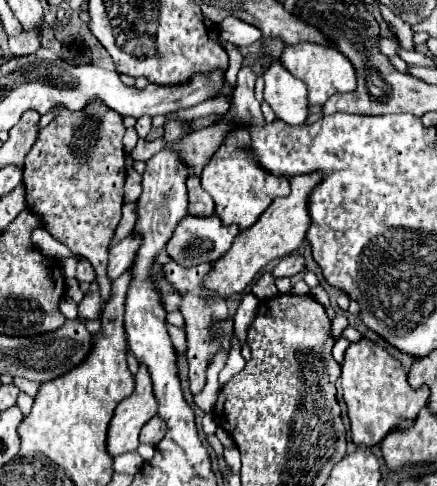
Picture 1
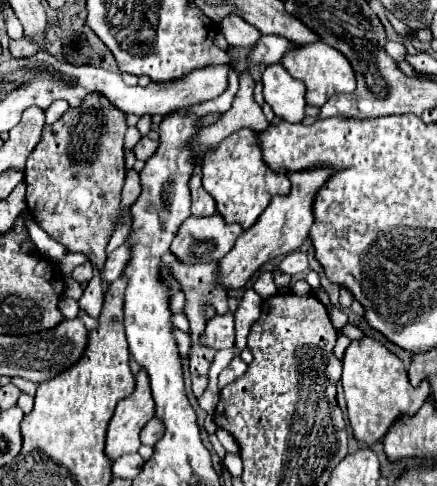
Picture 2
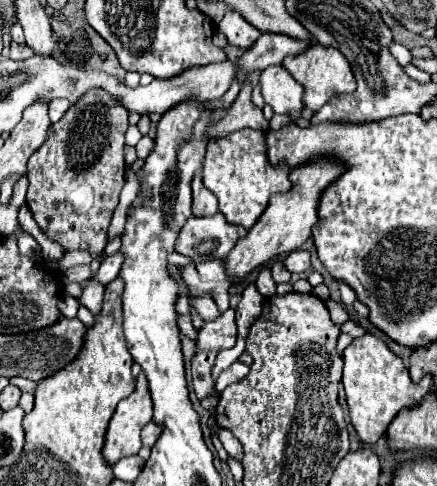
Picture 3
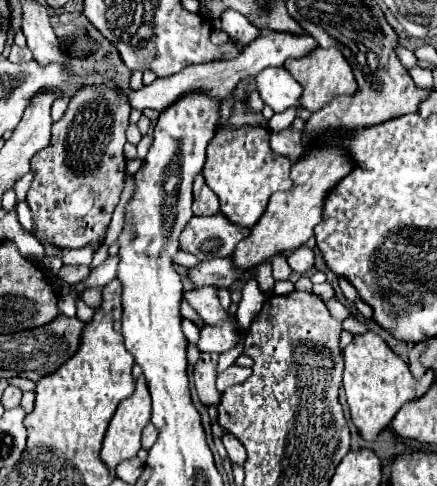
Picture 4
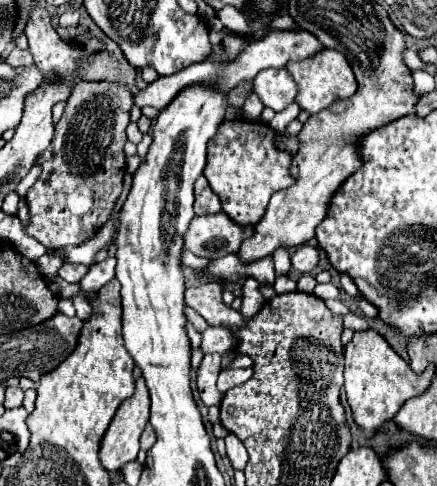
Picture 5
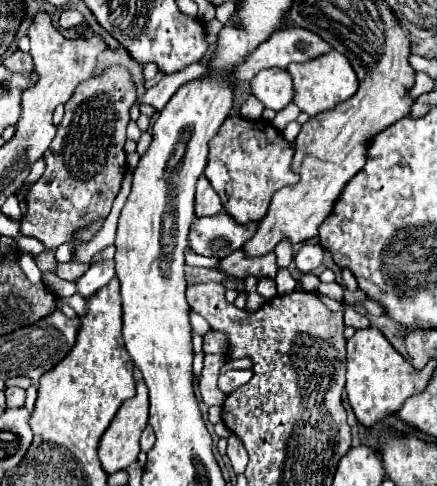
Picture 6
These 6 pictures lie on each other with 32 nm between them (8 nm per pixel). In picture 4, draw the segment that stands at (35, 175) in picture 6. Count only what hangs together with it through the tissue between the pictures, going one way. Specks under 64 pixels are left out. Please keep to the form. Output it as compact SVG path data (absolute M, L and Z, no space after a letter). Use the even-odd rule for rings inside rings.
M30 171L29 173L25 174L20 180L18 180L14 185L13 190L17 197L16 204L20 204L20 202L25 201L33 177L34 172Z

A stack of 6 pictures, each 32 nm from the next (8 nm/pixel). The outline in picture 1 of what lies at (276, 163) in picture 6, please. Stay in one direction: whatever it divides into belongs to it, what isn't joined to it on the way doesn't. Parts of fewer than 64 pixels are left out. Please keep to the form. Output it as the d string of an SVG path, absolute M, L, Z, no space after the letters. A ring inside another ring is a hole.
M244 128L240 132L238 130L232 132L222 142L222 146L212 154L210 162L206 164L200 176L202 188L214 198L214 204L216 204L214 214L222 220L224 226L236 224L240 230L250 228L260 218L260 214L272 204L274 198L290 194L288 180L276 178L266 170L262 170L256 164L256 158L252 156L248 144L250 144L250 136Z

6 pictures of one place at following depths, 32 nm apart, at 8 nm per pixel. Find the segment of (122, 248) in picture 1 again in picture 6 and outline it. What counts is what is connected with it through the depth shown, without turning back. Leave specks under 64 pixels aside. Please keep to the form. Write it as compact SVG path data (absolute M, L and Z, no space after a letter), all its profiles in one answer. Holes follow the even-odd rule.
M104 260L104 262L92 264L88 268L88 272L80 280L76 280L78 294L82 294L84 298L90 298L102 286L106 286L112 278L114 278L114 260Z

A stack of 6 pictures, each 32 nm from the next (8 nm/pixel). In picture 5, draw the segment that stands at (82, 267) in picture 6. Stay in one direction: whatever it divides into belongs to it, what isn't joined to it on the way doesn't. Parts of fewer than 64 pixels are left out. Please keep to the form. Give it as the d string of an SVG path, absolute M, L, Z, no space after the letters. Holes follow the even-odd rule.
M66 262L66 264L62 264L58 274L66 282L78 282L78 280L82 280L86 276L86 272L88 272L88 266L84 266L84 264L68 264Z

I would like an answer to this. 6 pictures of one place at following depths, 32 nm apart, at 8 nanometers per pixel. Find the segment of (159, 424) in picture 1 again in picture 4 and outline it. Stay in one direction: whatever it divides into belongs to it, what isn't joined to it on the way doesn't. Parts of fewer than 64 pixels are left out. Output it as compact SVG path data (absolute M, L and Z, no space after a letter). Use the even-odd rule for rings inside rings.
M150 422L150 424L146 424L146 428L142 430L142 448L150 450L150 448L154 446L156 438L158 438L158 432L156 432L156 426L154 426L152 422Z

